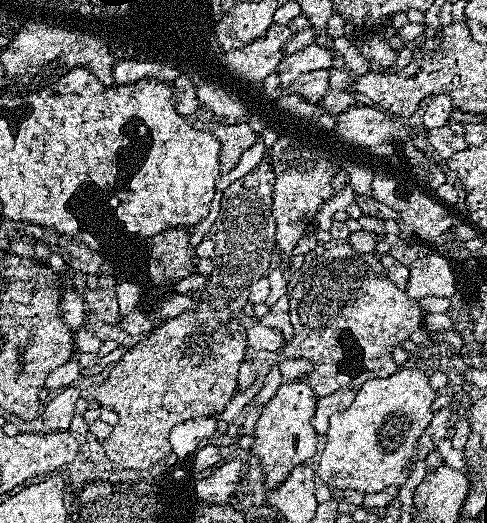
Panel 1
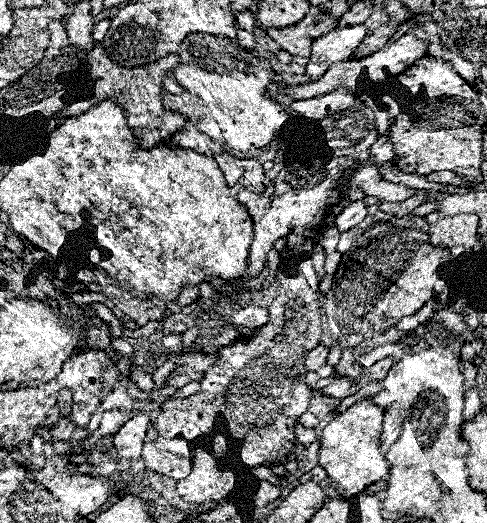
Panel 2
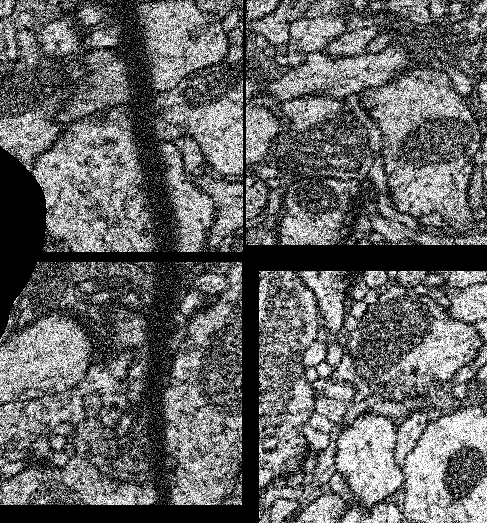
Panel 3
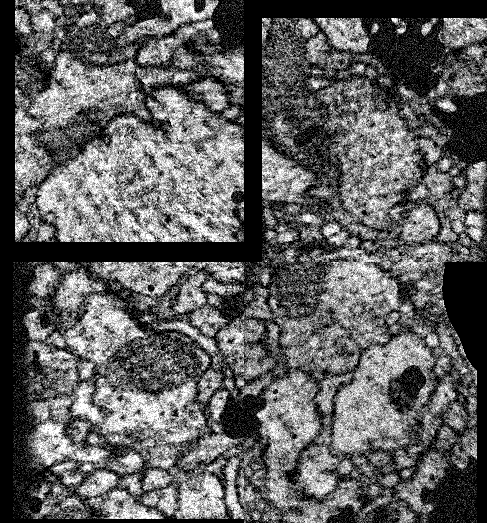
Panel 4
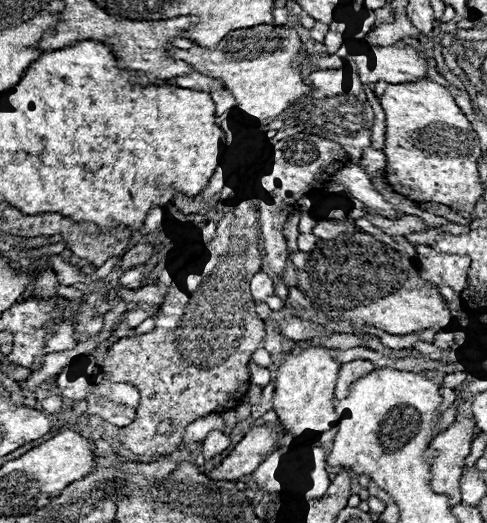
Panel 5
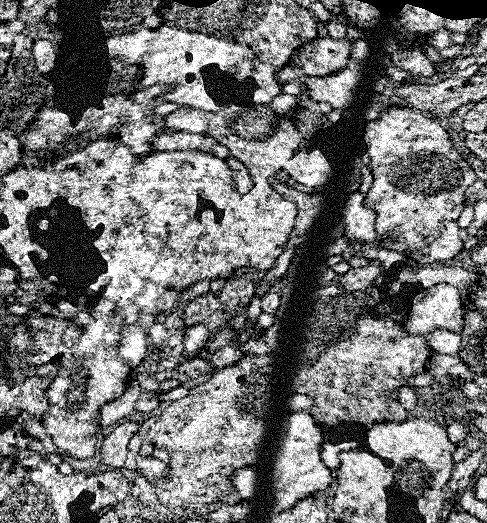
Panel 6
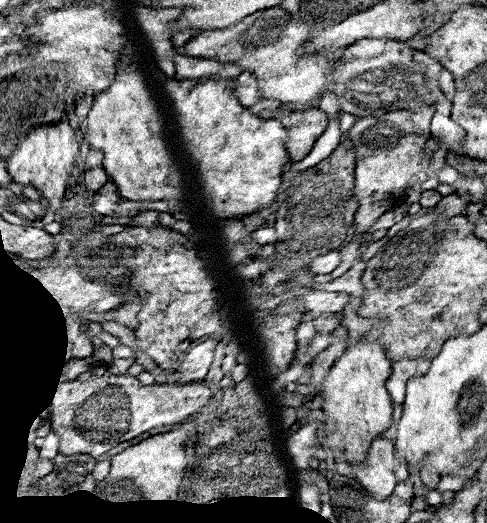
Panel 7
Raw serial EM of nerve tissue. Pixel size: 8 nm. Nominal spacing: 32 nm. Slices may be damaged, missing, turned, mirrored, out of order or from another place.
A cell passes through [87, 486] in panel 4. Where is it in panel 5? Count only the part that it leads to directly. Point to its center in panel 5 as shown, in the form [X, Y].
[411, 224]

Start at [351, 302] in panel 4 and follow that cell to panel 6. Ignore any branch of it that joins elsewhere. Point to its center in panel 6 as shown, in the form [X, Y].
[331, 349]

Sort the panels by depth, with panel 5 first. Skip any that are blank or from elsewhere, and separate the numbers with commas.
5, 2, 3, 6, 1, 7, 4

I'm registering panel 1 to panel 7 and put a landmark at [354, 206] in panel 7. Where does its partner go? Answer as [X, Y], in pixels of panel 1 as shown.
[275, 224]

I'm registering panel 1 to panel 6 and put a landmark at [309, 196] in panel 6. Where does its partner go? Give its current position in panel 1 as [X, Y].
[234, 129]

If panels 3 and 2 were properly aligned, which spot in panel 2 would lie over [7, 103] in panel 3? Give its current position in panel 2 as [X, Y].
[19, 95]

